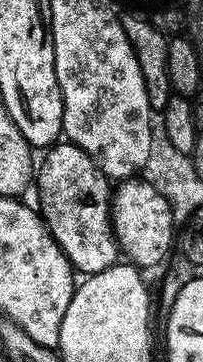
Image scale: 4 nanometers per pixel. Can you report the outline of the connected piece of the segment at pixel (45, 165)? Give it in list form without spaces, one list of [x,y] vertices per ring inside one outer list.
[[[60,140],[46,151],[47,154],[43,158],[43,163],[38,163],[37,166],[37,186],[39,182],[39,198],[43,201],[41,205],[41,217],[47,224],[48,230],[57,240],[57,244],[65,252],[65,256],[71,261],[71,269],[78,272],[80,275],[86,276],[88,274],[96,274],[97,272],[105,272],[105,268],[116,265],[120,261],[121,251],[119,249],[119,241],[115,238],[115,228],[111,220],[111,200],[113,197],[113,182],[107,175],[101,172],[101,168],[97,168],[97,164],[91,157],[88,156],[81,148],[77,148],[72,142]]]

